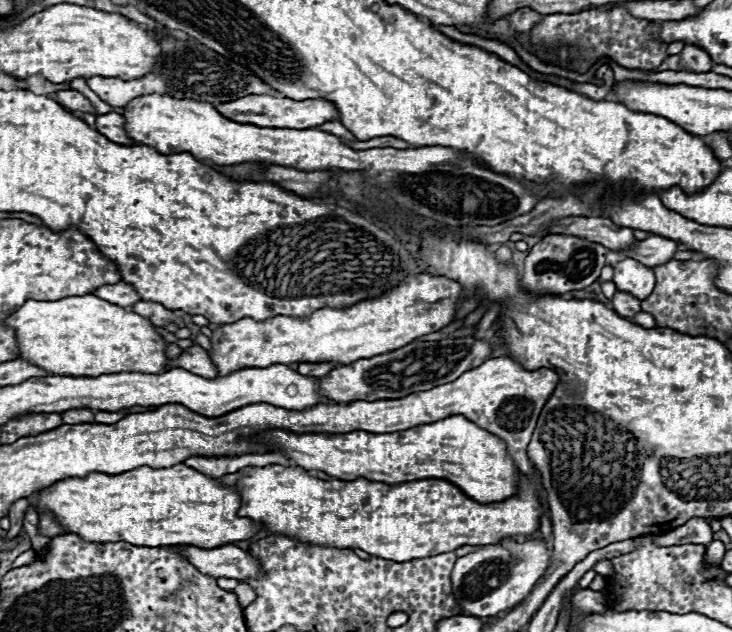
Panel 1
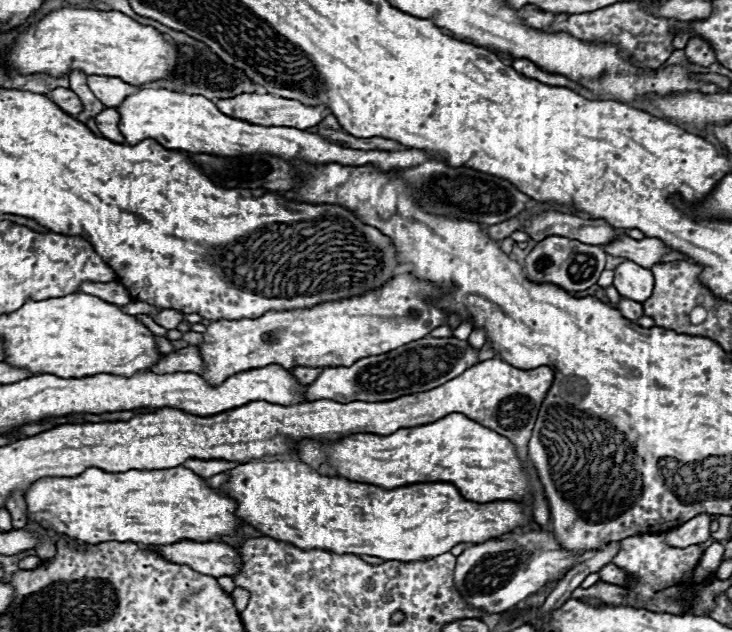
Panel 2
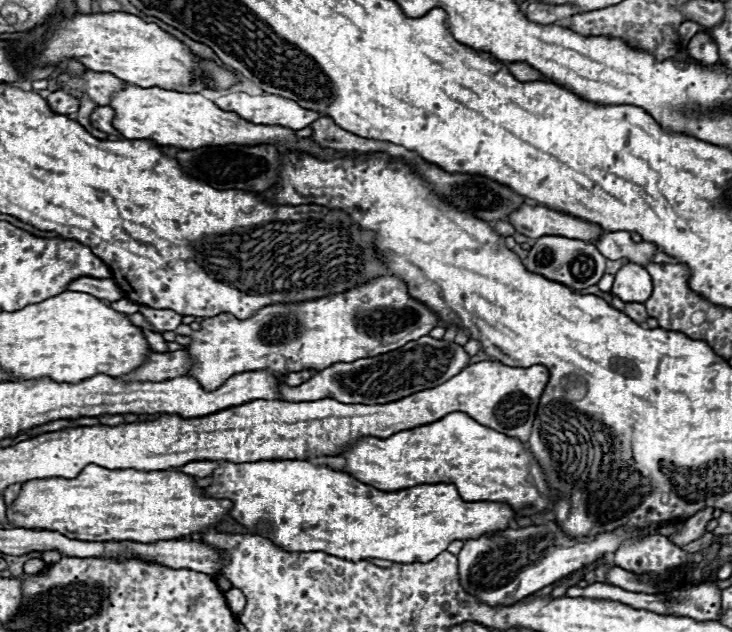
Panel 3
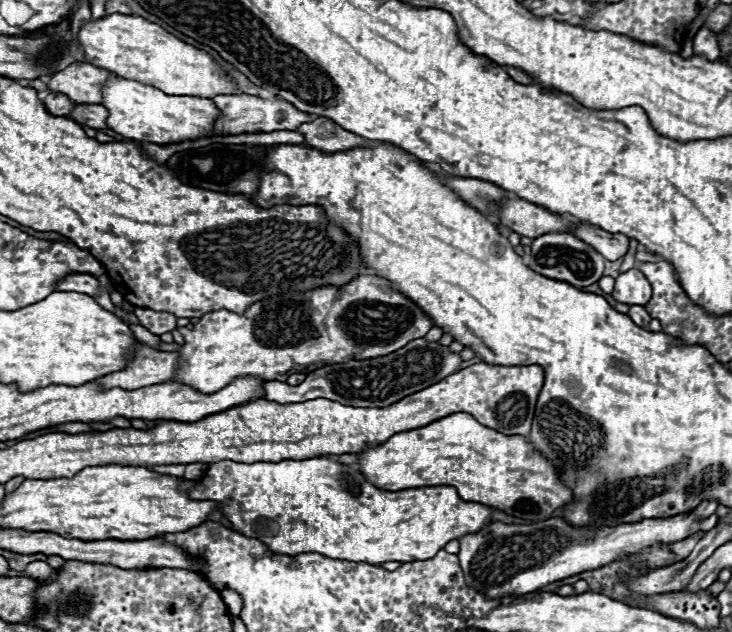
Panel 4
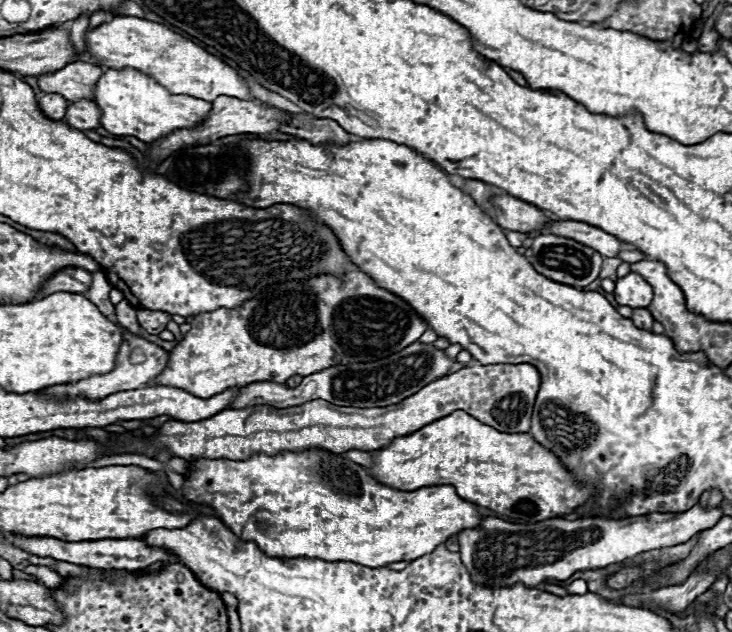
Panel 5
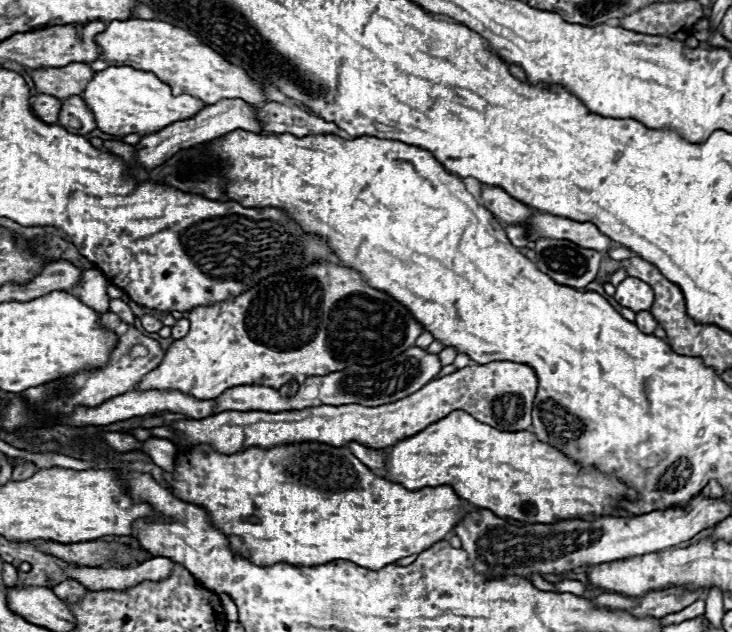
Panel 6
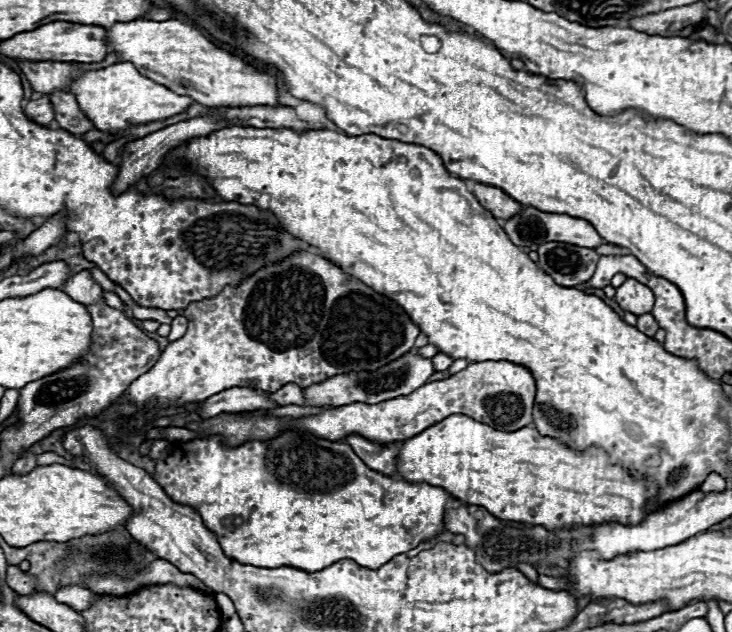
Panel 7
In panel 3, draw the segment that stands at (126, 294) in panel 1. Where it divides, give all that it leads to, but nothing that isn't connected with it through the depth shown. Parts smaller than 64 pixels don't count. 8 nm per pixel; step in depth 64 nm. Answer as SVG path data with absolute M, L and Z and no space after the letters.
M82 276L82 278L76 278L68 284L68 290L72 292L84 292L84 294L92 294L100 300L110 300L110 302L116 302L122 296L120 288L114 284L112 278L106 278L106 280L98 280L98 278L88 278L88 276Z

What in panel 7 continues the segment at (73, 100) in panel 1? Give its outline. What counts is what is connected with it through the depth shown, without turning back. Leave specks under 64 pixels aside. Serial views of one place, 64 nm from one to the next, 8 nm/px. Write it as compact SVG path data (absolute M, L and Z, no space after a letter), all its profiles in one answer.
M42 96L38 100L30 100L24 106L24 114L28 116L28 120L32 120L36 124L42 124L42 126L46 126L48 122L54 120L54 110L52 110L52 104L46 96Z

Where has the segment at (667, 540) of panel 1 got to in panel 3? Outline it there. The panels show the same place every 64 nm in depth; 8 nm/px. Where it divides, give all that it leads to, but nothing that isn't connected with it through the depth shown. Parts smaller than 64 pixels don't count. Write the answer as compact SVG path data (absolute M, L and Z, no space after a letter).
M702 508L694 516L690 516L684 524L684 532L678 532L676 536L672 536L672 542L682 546L682 544L688 544L688 542L700 538L706 532L708 520L712 520L712 512L714 512L712 508Z

